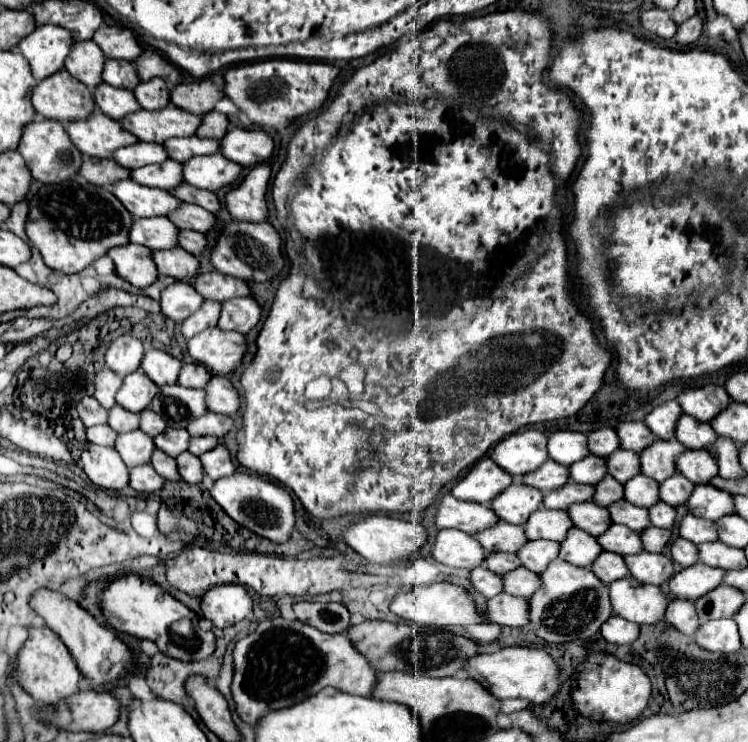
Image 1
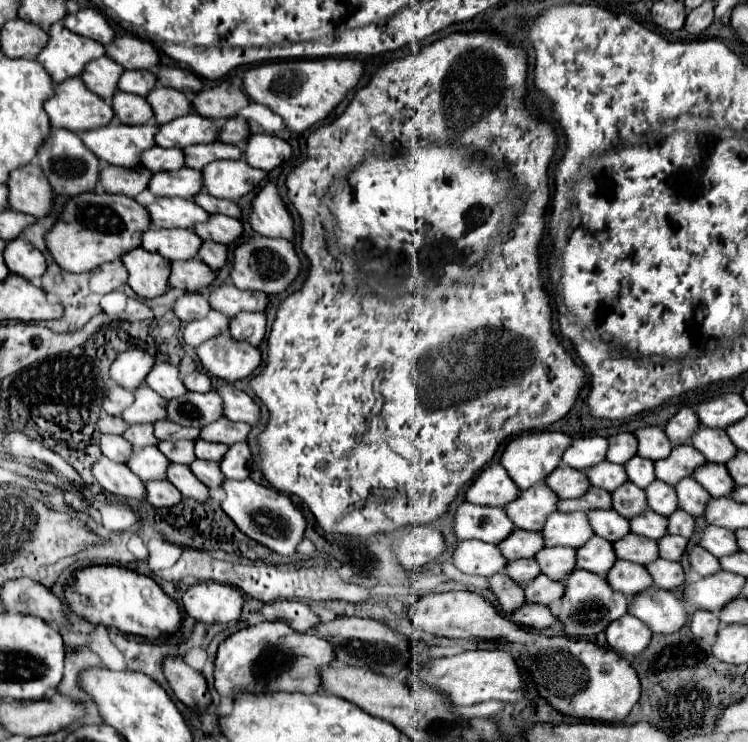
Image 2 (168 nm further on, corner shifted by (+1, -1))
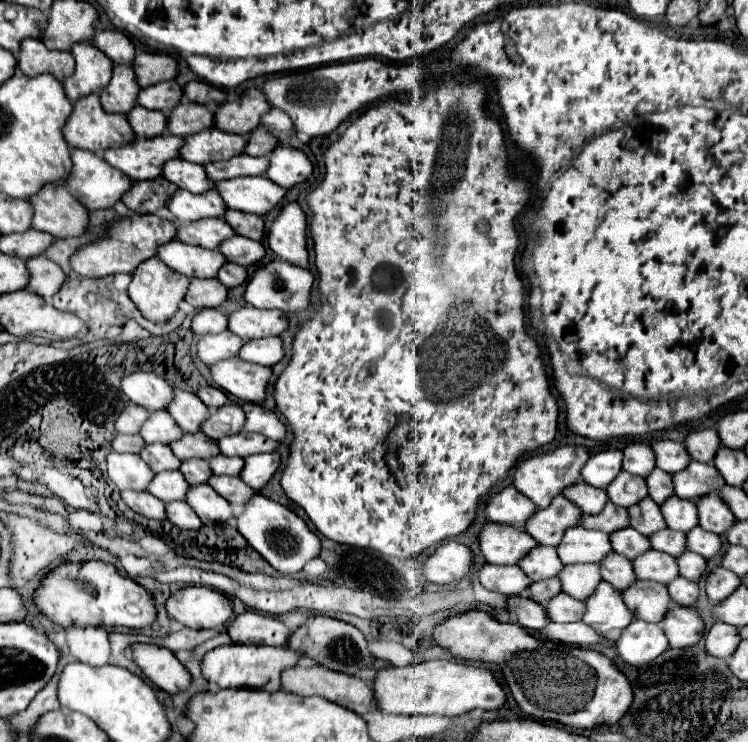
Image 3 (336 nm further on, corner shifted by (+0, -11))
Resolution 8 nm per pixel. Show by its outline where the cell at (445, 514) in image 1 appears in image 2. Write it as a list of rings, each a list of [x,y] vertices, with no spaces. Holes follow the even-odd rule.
[[[464,502],[458,506],[454,516],[454,532],[460,540],[482,540],[500,544],[516,530],[514,522],[506,516],[506,510],[476,506]]]

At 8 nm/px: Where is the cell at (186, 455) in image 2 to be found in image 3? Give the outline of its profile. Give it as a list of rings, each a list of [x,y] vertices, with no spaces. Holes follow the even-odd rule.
[[[189,458],[189,460],[183,460],[181,462],[181,474],[185,476],[185,480],[189,484],[205,484],[207,478],[211,476],[211,470],[209,470],[209,464],[201,458]]]

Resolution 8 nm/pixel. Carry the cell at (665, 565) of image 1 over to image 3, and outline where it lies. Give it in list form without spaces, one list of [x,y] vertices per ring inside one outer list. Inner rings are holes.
[[[677,576],[673,582],[669,582],[667,590],[669,590],[671,600],[679,606],[693,606],[699,596],[697,584],[691,580],[685,580],[683,576]]]

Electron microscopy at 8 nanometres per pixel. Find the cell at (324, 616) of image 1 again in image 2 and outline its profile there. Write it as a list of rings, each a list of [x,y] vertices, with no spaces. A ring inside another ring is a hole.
[[[282,600],[282,602],[264,604],[260,608],[260,614],[266,620],[286,622],[296,632],[308,632],[320,622],[318,616],[304,602],[298,602],[298,600]]]

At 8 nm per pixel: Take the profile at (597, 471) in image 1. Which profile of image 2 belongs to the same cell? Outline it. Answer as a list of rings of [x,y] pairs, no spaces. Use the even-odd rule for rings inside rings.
[[[600,462],[598,466],[592,466],[588,472],[586,472],[592,482],[592,486],[600,486],[608,492],[616,490],[618,486],[622,486],[624,482],[628,482],[628,474],[626,474],[626,468],[620,466],[620,464],[612,464],[612,462]]]

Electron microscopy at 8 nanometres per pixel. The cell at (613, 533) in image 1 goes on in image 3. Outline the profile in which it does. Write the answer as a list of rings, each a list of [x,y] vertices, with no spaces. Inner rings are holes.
[[[647,550],[637,556],[633,560],[633,570],[639,580],[655,580],[661,584],[667,584],[679,576],[675,558],[659,550]]]

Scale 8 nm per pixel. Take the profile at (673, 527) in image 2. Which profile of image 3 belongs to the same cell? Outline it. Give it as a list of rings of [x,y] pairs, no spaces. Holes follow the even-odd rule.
[[[701,526],[693,528],[689,534],[687,534],[687,550],[693,550],[705,558],[711,558],[719,552],[721,548],[721,538],[713,532],[707,532],[703,530]]]

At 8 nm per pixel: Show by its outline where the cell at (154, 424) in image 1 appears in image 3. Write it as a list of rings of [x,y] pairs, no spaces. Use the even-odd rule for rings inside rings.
[[[197,432],[197,434],[183,434],[183,438],[175,440],[173,444],[169,444],[169,448],[173,450],[173,454],[179,460],[187,460],[187,458],[211,458],[211,456],[219,454],[217,442],[209,440],[201,432]]]

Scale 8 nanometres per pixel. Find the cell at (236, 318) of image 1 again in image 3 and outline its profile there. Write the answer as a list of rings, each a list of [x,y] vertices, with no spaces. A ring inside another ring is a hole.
[[[271,336],[271,338],[259,338],[259,340],[249,340],[243,344],[239,356],[247,362],[263,364],[263,366],[273,366],[283,358],[283,346],[281,338]]]

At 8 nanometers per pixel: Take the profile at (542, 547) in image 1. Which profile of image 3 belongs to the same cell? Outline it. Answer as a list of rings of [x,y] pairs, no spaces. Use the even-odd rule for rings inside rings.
[[[567,564],[557,578],[561,580],[561,590],[577,600],[591,596],[601,582],[597,564]]]

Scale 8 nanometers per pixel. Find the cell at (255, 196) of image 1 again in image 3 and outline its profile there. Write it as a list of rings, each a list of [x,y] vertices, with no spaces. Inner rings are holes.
[[[285,204],[267,230],[269,248],[283,260],[307,268],[307,244],[305,244],[305,214],[299,204]]]

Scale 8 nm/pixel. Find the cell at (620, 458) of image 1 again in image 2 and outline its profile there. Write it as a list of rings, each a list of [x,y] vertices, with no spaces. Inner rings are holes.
[[[636,456],[636,458],[632,458],[630,462],[626,462],[624,466],[626,466],[626,470],[628,470],[630,482],[634,482],[634,484],[640,486],[640,488],[646,488],[646,486],[650,486],[652,480],[656,480],[654,462],[648,460],[648,458]]]

